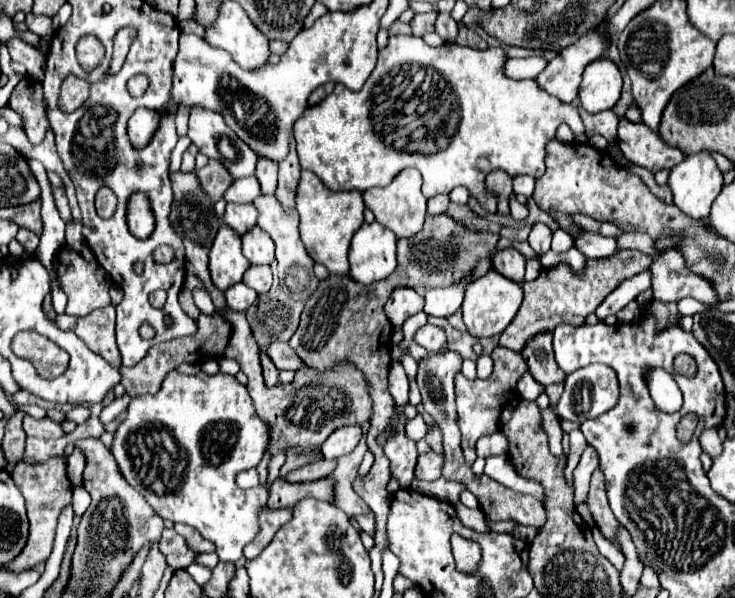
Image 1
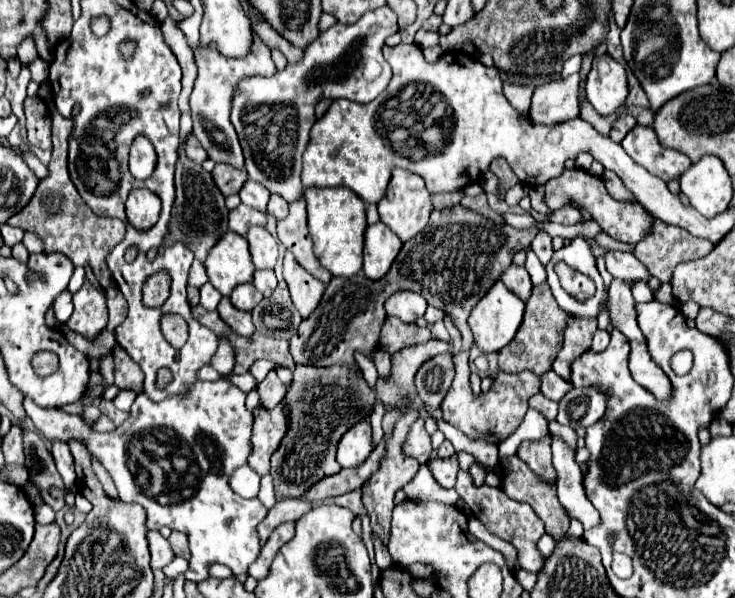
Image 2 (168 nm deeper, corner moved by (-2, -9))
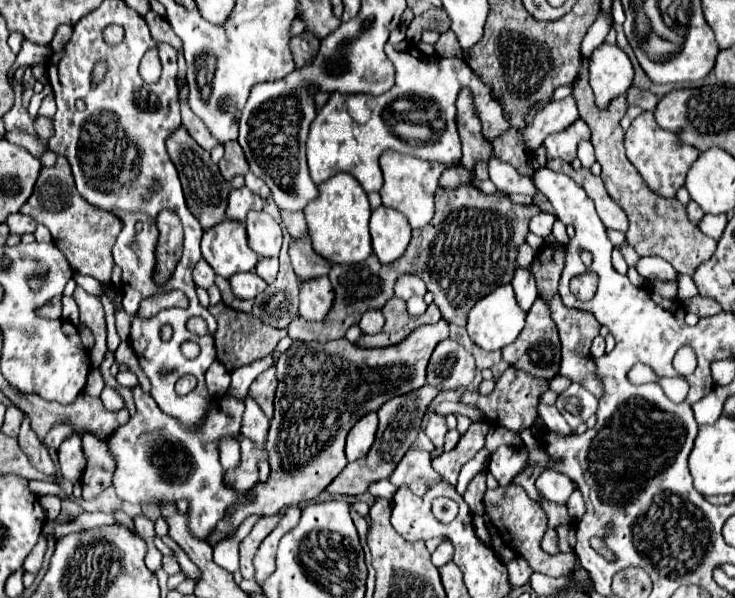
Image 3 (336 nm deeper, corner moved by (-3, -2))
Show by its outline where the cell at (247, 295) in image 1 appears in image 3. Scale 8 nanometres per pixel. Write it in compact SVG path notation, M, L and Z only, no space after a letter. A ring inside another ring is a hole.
M247 271L247 273L237 273L229 279L233 293L239 299L255 299L261 291L265 291L267 283L255 273L255 271Z

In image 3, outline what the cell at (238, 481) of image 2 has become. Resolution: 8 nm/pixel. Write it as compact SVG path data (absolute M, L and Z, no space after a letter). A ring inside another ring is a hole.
M221 439L219 459L221 459L223 469L231 469L231 467L235 467L235 465L239 463L239 457L241 457L241 453L239 453L239 441L235 441L235 439L227 439L227 441L223 441L223 439Z

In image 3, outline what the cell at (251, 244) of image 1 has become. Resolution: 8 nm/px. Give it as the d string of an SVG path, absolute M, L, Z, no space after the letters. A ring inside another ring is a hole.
M249 211L245 219L249 247L259 257L279 257L281 249L281 227L265 211Z

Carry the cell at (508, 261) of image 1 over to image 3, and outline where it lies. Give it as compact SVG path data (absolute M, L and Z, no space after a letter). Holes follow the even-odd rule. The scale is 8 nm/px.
M519 267L519 269L515 271L515 277L513 277L511 285L513 285L513 289L515 289L515 297L517 297L519 307L521 307L523 311L529 311L531 305L533 305L533 301L537 299L537 285L535 285L533 275L531 275L527 269Z

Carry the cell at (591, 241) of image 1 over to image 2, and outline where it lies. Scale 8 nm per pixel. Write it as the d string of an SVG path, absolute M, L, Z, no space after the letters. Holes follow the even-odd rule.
M606 252L604 256L606 268L614 278L622 278L626 282L632 280L648 280L650 274L646 266L632 252Z

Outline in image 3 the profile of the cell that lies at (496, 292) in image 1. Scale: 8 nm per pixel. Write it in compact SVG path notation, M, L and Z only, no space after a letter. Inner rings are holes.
M501 285L493 293L483 297L469 311L469 319L467 319L467 327L465 329L467 329L471 341L477 347L481 347L485 351L497 351L497 349L503 349L509 343L513 343L517 339L517 335L521 333L523 325L525 325L525 311L517 305L513 287L511 285Z

